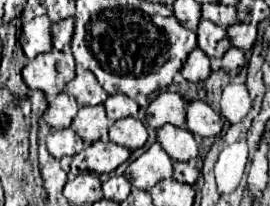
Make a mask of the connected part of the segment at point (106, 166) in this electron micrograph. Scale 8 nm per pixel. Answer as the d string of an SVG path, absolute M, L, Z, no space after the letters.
M100 139L100 141L94 141L90 147L82 149L78 155L64 155L58 160L67 174L68 182L84 174L85 171L96 173L98 176L112 173L128 157L130 157L130 149L116 145L112 141Z

